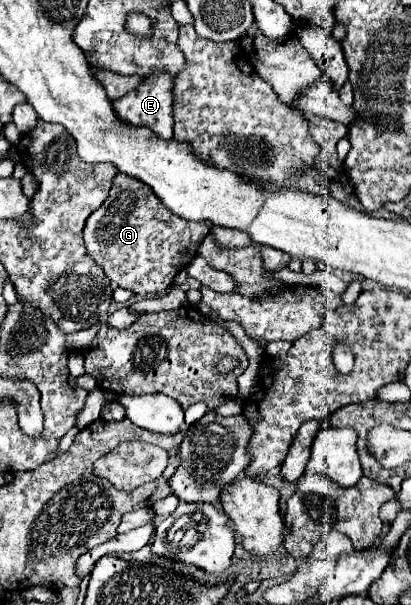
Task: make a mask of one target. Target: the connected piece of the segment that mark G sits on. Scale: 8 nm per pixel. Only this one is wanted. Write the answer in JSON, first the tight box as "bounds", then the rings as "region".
{"bounds":[83,172,211,294],"region":[[[119,172],[113,178],[113,186],[109,190],[107,200],[87,218],[83,240],[89,256],[105,270],[105,274],[115,286],[131,290],[133,294],[163,294],[173,284],[177,272],[187,268],[197,256],[197,248],[201,240],[209,234],[209,230],[211,224],[189,224],[187,220],[175,214],[171,214],[169,222],[165,224],[165,206],[157,200],[157,196],[153,196],[149,186]]]}

